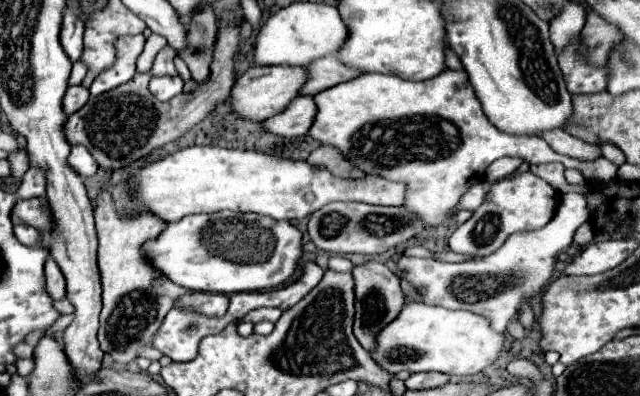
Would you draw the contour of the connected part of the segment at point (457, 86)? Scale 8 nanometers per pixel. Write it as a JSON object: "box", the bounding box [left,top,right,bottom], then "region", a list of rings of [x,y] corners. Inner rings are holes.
{"box":[308,68,618,226],"region":[[[448,68],[442,74],[422,82],[402,80],[392,74],[360,74],[350,82],[342,82],[340,86],[332,86],[330,90],[316,94],[314,104],[318,106],[318,114],[314,118],[314,126],[308,130],[308,136],[324,146],[334,146],[340,150],[340,154],[346,154],[346,158],[350,158],[350,162],[354,162],[354,166],[358,166],[364,174],[378,174],[380,178],[390,178],[390,182],[406,182],[406,210],[414,210],[414,214],[418,214],[422,222],[430,226],[442,224],[448,210],[458,204],[460,196],[474,182],[484,180],[484,170],[498,158],[522,158],[528,164],[560,162],[566,169],[578,169],[585,180],[591,183],[608,181],[616,176],[618,170],[604,157],[592,162],[579,161],[556,154],[540,138],[514,136],[494,128],[482,112],[482,106],[462,70]]]}

